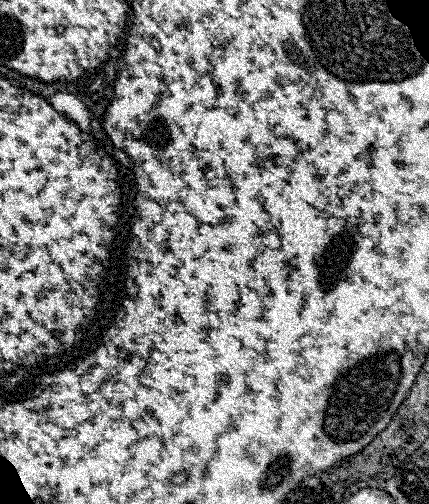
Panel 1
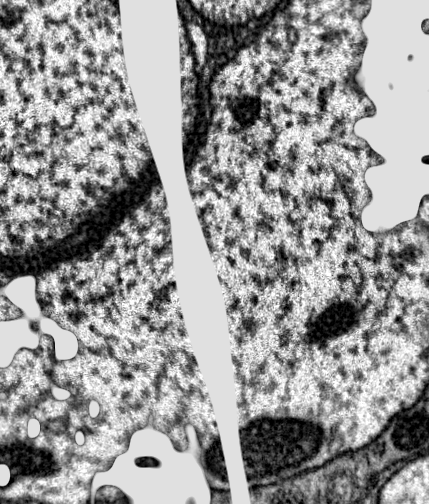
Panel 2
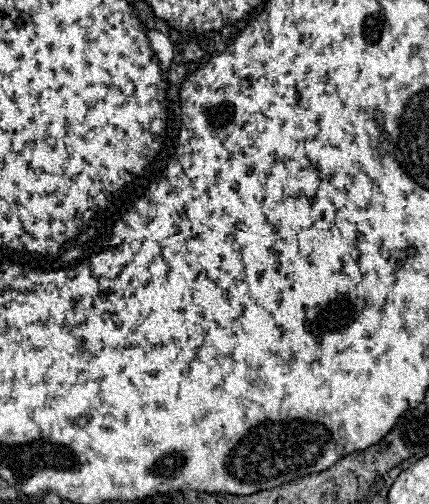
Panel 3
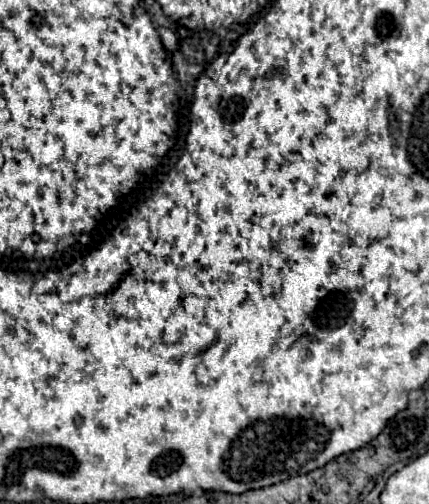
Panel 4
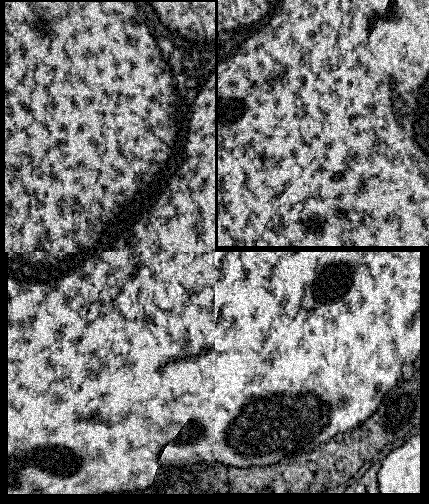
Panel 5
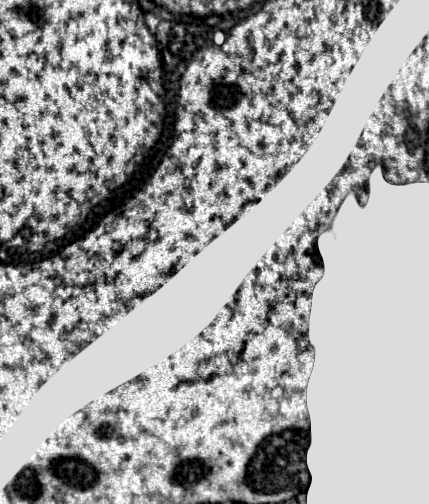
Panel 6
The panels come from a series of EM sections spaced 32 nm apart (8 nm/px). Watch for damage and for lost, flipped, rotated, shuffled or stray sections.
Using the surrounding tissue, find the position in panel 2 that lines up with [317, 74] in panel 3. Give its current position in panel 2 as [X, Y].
[344, 70]

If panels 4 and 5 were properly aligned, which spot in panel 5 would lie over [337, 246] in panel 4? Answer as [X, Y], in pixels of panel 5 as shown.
[345, 228]

